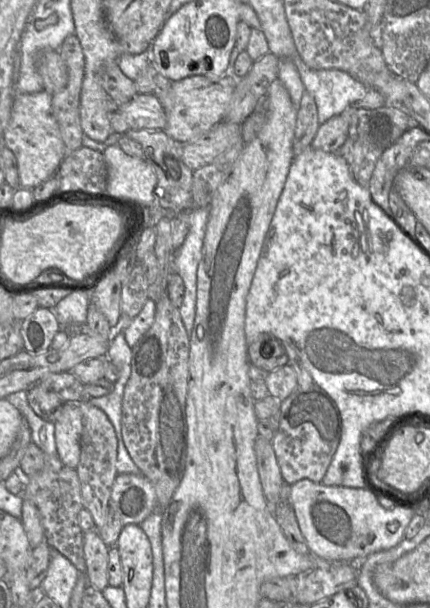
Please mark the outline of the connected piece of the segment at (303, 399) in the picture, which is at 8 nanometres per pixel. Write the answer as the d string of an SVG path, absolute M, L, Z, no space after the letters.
M314 383L309 388L298 386L281 401L279 410L280 425L271 443L284 481L289 485L302 479L322 482L341 438L341 418L335 401Z

